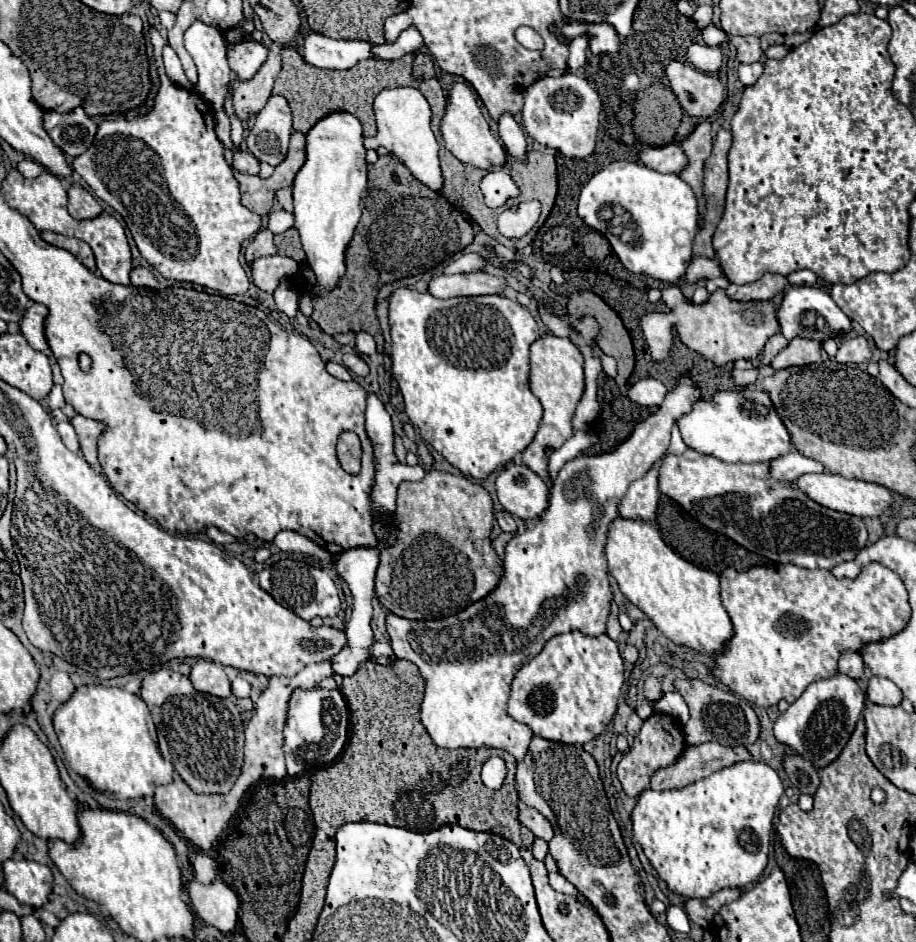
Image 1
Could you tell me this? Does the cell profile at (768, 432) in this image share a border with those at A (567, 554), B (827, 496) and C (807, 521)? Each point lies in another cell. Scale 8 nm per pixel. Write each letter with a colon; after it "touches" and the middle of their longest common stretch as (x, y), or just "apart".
A: touches (688, 411)
B: apart
C: touches (723, 460)

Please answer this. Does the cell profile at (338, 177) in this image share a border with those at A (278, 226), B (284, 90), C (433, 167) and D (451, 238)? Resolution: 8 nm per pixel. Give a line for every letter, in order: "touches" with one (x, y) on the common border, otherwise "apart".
A: touches (293, 219)
B: touches (345, 111)
C: touches (364, 145)
D: touches (346, 247)

